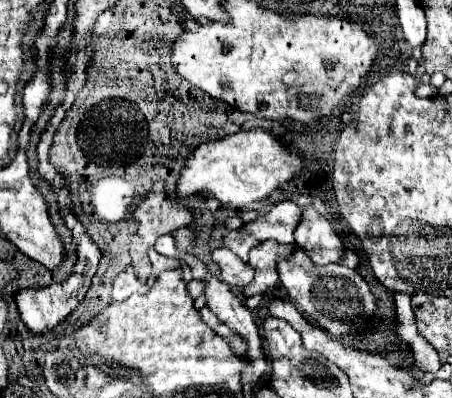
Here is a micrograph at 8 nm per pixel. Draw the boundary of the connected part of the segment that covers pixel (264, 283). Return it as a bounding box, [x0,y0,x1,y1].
[248,241,292,293]

